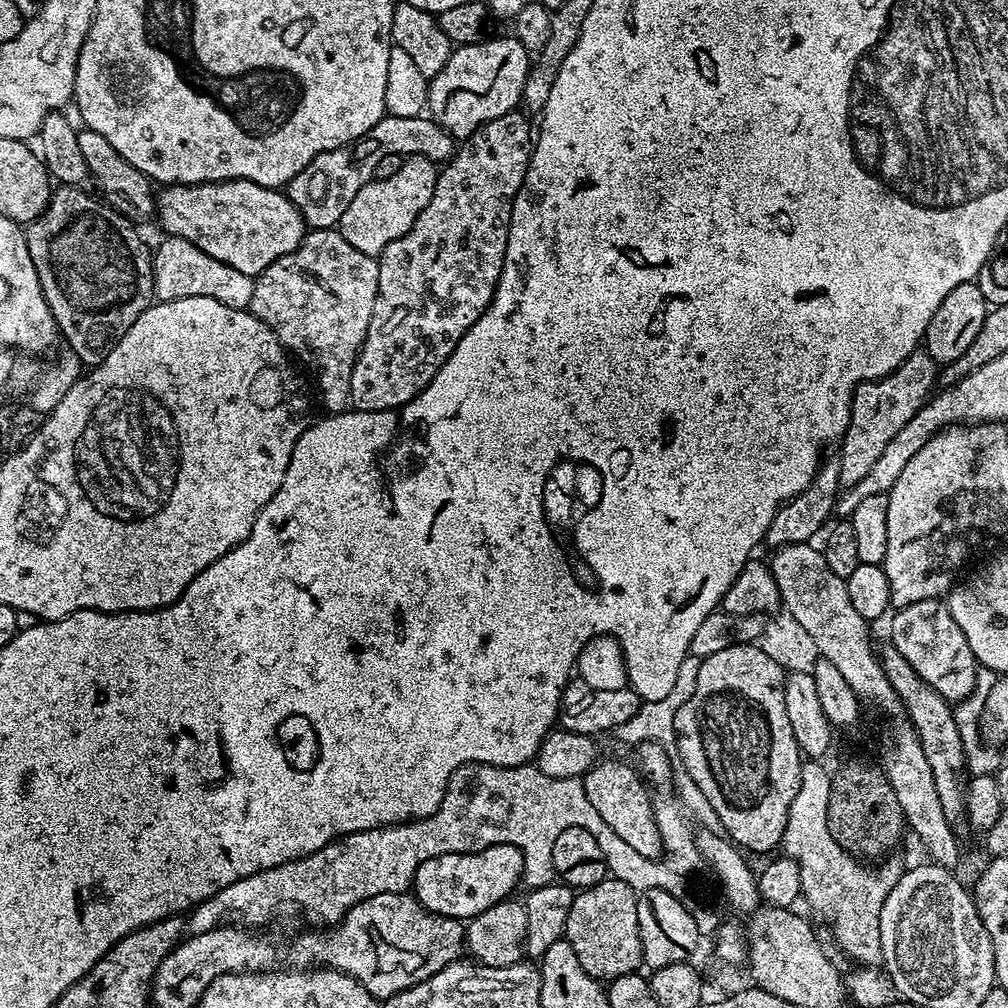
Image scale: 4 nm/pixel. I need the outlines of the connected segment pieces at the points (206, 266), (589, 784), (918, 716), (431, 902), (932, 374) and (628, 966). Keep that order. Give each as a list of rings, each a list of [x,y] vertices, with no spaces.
[[[168,236],[154,248],[152,258],[152,277],[154,278],[154,296],[157,301],[177,300],[178,298],[214,298],[231,308],[247,309],[256,285],[253,277],[234,270],[218,258],[210,258],[198,246],[186,242],[177,236]]]
[[[597,759],[595,766],[582,778],[586,802],[590,802],[594,810],[598,810],[602,822],[606,822],[606,826],[610,826],[610,830],[614,830],[614,834],[618,834],[618,838],[626,842],[626,846],[634,846],[638,854],[656,862],[664,848],[666,852],[666,837],[658,823],[658,816],[652,813],[652,800],[648,797],[649,785],[639,771],[629,764],[623,764],[620,760]]]
[[[891,642],[879,645],[878,655],[886,678],[890,680],[890,685],[900,696],[903,711],[917,732],[922,751],[926,754],[926,759],[934,774],[934,783],[942,800],[942,810],[950,818],[956,818],[956,815],[961,815],[964,812],[966,792],[962,784],[960,788],[960,772],[962,776],[966,765],[962,734],[958,734],[958,726],[954,722],[952,713],[953,705],[947,700],[943,700],[938,692],[926,682],[922,682],[922,678],[918,678],[914,666],[910,666],[910,662],[906,662],[906,658],[902,658],[902,654],[898,654],[898,650]]]
[[[495,844],[480,852],[442,854],[422,862],[412,879],[412,888],[416,899],[428,912],[467,922],[482,914],[482,910],[490,910],[490,906],[509,899],[523,874],[524,855],[509,844]]]
[[[917,350],[902,362],[890,374],[886,374],[881,380],[867,380],[865,384],[856,386],[856,393],[852,396],[850,406],[850,422],[848,429],[844,431],[843,440],[839,441],[838,459],[840,461],[840,482],[844,488],[852,488],[866,473],[872,469],[874,462],[882,455],[882,450],[890,446],[894,434],[918,414],[918,410],[933,395],[938,384],[938,365],[930,354],[923,350]]]
[[[606,878],[594,886],[579,889],[573,895],[570,914],[566,914],[563,939],[574,946],[582,970],[595,980],[611,982],[636,972],[644,964],[642,938],[638,930],[637,889],[615,878]]]

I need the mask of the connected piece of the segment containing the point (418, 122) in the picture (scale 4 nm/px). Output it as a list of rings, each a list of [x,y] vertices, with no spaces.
[[[385,114],[377,124],[370,126],[370,130],[366,130],[366,134],[362,134],[350,144],[343,144],[341,148],[326,150],[322,154],[318,154],[318,158],[314,158],[306,167],[298,170],[298,174],[294,174],[292,181],[286,185],[286,195],[290,202],[294,202],[294,206],[302,214],[305,225],[309,229],[336,228],[342,214],[346,214],[346,206],[350,206],[350,202],[354,202],[354,194],[358,194],[358,190],[362,190],[362,186],[366,186],[372,181],[374,166],[378,166],[378,161],[386,158],[386,154],[398,154],[405,158],[425,156],[426,159],[433,162],[447,162],[451,160],[452,153],[456,151],[457,147],[458,144],[454,137],[427,115],[398,118]]]

